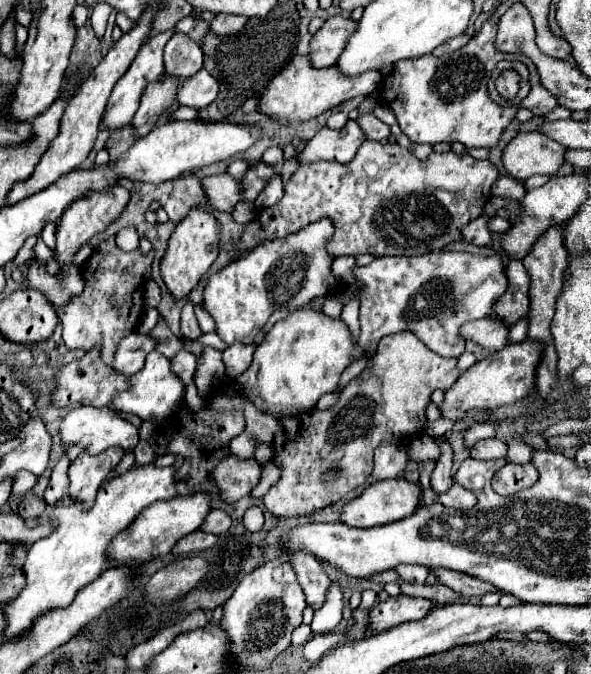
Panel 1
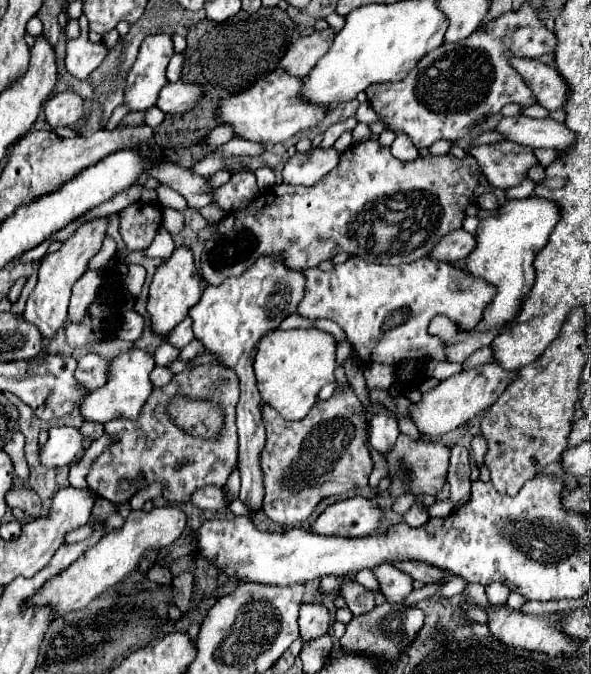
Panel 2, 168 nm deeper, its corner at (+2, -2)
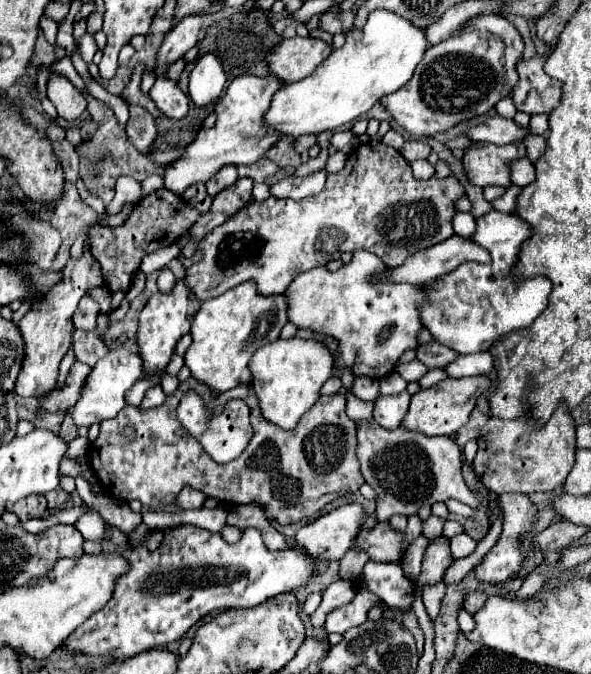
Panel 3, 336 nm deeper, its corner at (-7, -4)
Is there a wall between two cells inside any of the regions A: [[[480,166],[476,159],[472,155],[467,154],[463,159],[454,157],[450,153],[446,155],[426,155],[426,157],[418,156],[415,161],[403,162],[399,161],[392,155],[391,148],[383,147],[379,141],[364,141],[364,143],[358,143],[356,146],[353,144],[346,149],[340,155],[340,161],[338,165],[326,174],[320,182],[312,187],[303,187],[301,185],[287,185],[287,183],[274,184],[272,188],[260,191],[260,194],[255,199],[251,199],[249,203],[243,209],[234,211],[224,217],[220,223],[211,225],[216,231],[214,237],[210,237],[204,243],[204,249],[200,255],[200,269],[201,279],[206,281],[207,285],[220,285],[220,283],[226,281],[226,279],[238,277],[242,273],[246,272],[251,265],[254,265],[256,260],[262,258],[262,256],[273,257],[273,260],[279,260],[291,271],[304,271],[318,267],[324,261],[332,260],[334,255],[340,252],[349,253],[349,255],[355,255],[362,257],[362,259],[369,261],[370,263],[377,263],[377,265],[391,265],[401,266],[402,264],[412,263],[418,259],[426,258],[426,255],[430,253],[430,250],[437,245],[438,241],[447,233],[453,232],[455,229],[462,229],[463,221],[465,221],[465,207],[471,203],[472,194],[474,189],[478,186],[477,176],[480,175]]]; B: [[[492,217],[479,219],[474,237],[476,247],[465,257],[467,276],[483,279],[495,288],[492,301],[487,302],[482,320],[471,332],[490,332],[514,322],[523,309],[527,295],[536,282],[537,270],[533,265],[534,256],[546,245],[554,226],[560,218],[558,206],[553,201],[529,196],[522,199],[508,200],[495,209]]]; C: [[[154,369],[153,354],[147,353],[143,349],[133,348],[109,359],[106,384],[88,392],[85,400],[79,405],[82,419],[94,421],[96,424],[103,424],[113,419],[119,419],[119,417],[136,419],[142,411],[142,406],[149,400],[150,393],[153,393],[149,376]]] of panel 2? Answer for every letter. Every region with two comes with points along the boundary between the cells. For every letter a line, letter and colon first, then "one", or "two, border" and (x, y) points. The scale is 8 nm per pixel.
A: one
B: one
C: one

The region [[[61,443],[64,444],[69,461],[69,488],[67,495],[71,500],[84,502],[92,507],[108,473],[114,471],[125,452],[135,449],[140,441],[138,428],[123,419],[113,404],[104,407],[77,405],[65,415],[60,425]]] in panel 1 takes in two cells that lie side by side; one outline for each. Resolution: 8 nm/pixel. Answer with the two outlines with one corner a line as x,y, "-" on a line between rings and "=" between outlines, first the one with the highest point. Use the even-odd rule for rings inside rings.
113,404
104,407
77,405
68,412
68,415
65,415
60,425
60,434
61,443
64,444
70,462
76,460
76,457
84,451
88,451
88,454
91,455
97,455
107,447
118,446
122,447
125,452
130,452
140,441
138,428
130,421
123,419
=
118,446
107,447
97,455
88,454
88,451
79,454
68,470
70,499
92,507
104,479
116,469
124,454
125,450

